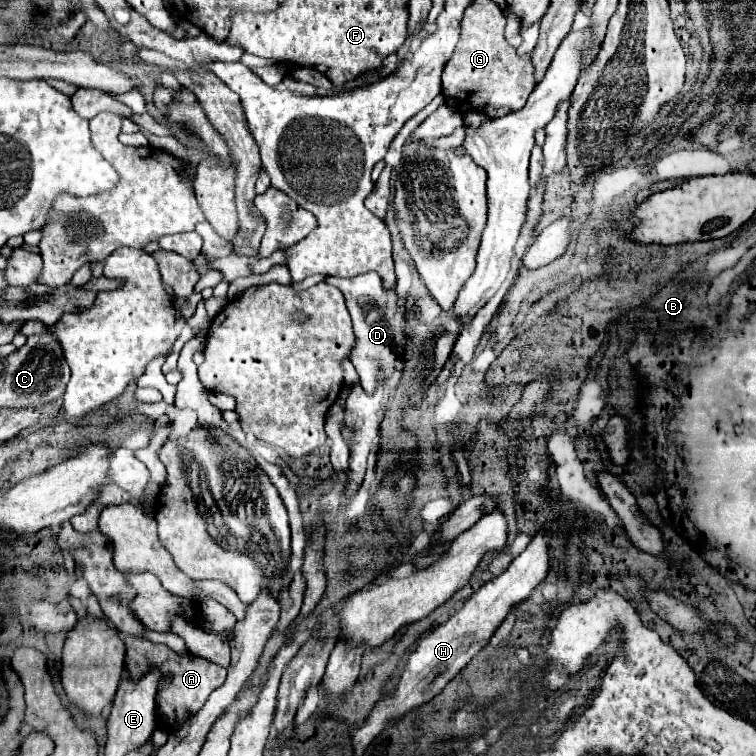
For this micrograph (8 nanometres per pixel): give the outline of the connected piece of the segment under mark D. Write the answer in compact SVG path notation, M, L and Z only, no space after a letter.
M366 272L364 276L354 276L354 278L326 278L324 282L340 288L346 298L346 306L350 310L352 324L354 324L354 336L356 336L356 344L350 350L348 358L360 376L362 388L368 394L372 394L378 372L392 376L394 362L396 362L396 350L404 340L404 336L398 332L398 320L394 318L396 292L382 290L382 280L374 272Z

